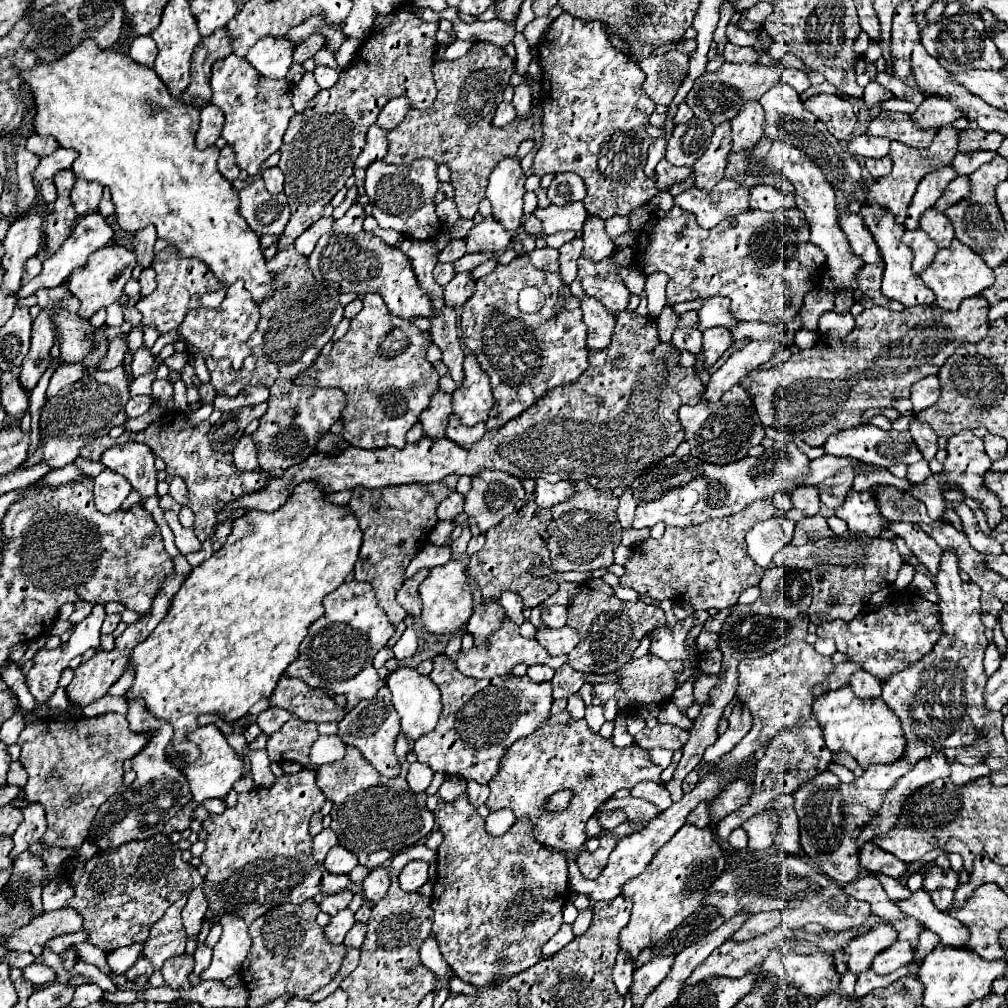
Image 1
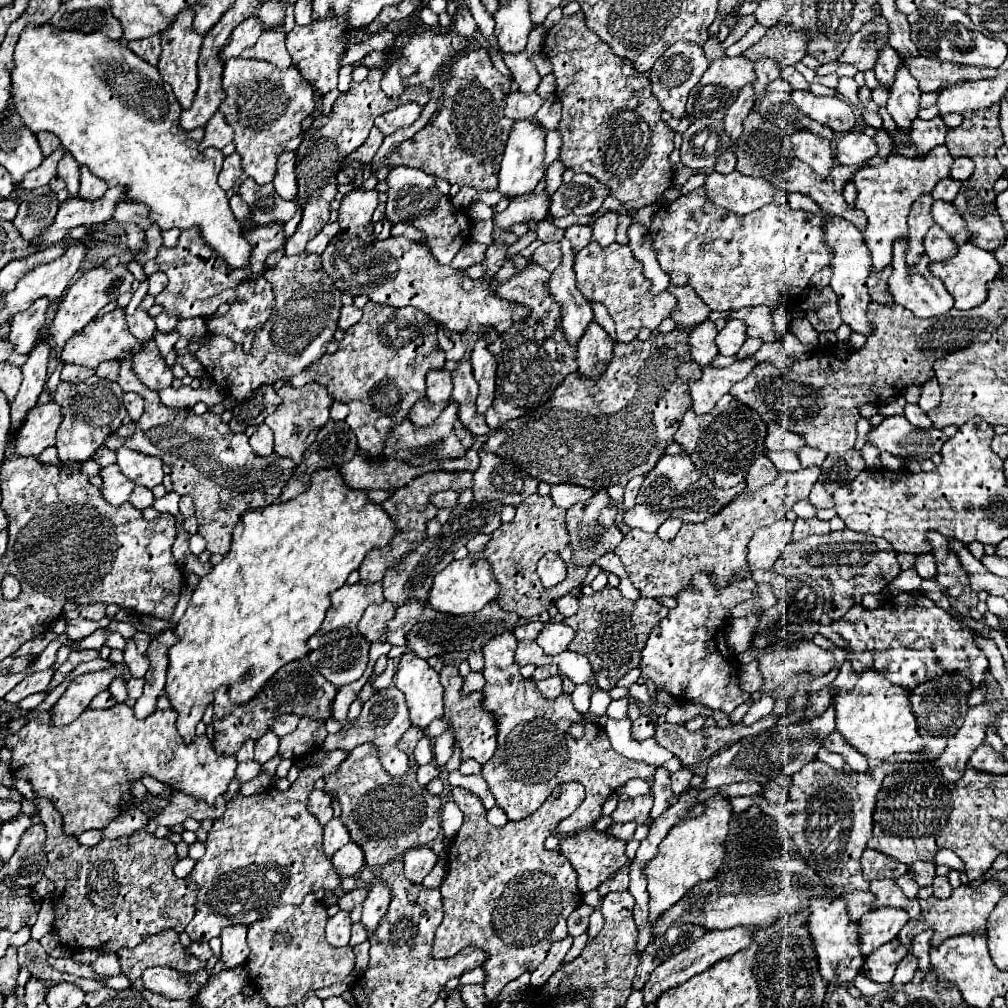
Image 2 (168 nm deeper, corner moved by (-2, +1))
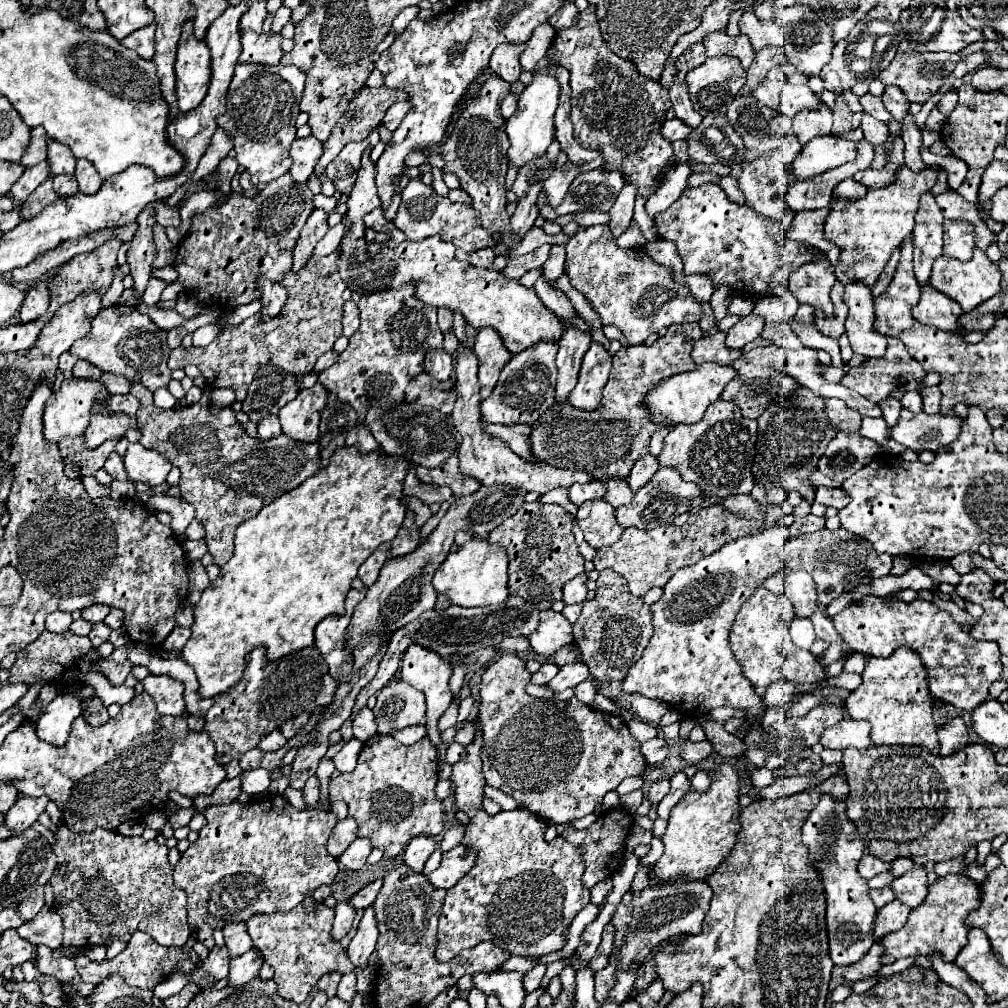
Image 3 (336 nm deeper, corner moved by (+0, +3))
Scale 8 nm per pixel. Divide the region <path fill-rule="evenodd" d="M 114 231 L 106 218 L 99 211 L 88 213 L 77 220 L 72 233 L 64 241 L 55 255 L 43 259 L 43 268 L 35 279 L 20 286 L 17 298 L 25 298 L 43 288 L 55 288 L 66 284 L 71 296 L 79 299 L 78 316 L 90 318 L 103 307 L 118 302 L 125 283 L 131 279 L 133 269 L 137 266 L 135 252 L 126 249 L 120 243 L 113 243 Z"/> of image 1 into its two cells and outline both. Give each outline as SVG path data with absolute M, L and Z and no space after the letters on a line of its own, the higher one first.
M98 210L79 218L77 225L74 226L72 233L64 241L60 250L56 251L55 255L43 259L43 268L40 274L29 283L26 283L26 285L20 286L20 290L17 291L17 298L28 297L43 288L55 288L57 285L66 284L72 271L76 270L77 267L84 267L88 258L90 258L90 254L111 244L113 241L112 237L114 237L112 226L108 224L106 218Z
M111 242L107 247L90 254L86 265L77 267L76 270L72 271L66 282L69 294L79 299L78 316L90 318L103 307L107 308L117 303L123 294L125 283L131 279L133 269L136 266L135 252L126 249L123 244L120 245L118 242Z

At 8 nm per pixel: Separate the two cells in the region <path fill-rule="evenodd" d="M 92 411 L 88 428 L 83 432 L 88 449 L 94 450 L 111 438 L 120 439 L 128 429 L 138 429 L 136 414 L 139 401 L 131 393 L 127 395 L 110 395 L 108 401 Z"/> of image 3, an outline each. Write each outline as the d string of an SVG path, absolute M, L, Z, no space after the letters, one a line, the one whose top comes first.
M127 393L127 395L110 395L106 403L111 413L123 412L128 414L128 416L136 417L139 409L139 401L131 393Z
M107 403L102 404L100 408L102 408L100 414L98 409L92 411L88 428L83 432L84 442L88 449L94 450L111 438L120 439L130 428L138 429L134 416L128 416L123 412L111 413Z

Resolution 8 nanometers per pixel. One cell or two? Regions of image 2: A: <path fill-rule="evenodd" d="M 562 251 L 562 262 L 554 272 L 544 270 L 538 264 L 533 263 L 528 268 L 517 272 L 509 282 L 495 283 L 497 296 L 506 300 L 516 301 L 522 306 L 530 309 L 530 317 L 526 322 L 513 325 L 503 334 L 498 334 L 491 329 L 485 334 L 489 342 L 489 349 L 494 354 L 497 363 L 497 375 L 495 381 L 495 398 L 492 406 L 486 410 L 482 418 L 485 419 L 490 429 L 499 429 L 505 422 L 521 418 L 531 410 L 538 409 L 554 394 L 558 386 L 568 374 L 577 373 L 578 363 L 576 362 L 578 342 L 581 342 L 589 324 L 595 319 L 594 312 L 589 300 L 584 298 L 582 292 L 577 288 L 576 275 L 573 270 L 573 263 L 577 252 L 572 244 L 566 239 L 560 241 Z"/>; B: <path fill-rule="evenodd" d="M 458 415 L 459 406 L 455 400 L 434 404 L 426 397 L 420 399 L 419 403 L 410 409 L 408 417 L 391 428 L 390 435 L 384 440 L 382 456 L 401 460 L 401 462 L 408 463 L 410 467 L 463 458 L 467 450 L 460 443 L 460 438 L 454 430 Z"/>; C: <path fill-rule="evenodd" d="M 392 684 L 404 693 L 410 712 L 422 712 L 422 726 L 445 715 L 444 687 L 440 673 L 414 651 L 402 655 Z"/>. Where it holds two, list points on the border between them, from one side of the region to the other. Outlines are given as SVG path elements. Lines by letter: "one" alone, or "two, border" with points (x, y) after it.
A: two, border (551, 273), (546, 281), (546, 287), (558, 305), (561, 329), (565, 339), (574, 347)
B: two, border (447, 403), (428, 424), (417, 424), (408, 417)
C: one

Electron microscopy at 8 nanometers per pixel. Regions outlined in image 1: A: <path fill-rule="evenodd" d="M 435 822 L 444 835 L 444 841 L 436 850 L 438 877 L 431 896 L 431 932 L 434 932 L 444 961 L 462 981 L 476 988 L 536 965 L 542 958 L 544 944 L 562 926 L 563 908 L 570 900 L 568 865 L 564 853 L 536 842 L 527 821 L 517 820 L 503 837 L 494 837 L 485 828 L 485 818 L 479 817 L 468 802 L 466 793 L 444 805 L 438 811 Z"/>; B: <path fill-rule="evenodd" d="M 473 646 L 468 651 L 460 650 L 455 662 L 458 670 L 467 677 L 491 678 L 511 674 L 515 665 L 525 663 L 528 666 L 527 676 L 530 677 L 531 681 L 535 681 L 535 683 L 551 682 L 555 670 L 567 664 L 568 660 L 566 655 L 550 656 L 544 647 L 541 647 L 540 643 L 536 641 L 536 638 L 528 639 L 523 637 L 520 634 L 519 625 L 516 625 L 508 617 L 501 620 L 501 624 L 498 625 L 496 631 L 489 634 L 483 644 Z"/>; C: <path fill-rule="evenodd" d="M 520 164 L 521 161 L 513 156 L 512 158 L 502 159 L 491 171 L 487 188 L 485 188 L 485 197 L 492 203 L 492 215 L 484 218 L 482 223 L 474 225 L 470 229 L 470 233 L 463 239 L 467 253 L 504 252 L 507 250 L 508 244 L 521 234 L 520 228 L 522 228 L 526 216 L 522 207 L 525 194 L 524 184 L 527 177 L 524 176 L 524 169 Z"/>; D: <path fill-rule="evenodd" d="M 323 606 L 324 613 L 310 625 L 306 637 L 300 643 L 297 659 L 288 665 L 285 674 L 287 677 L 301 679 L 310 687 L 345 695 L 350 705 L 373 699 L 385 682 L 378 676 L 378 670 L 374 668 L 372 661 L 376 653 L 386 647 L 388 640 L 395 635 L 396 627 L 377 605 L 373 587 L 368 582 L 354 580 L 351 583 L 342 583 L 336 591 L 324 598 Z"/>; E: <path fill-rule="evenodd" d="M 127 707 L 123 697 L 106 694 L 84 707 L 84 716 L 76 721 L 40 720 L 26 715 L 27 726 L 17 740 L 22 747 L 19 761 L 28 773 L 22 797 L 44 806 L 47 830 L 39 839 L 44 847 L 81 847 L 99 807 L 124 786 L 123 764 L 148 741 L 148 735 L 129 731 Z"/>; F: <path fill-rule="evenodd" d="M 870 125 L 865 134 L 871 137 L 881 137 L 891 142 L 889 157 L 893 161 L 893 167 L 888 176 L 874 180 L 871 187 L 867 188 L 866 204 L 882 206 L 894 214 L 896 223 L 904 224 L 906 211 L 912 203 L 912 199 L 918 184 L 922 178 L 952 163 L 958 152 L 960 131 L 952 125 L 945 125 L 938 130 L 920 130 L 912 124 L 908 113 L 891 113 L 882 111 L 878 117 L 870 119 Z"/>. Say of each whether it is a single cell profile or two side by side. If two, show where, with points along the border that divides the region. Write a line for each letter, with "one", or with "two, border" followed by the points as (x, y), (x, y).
A: one
B: two, border (528, 666), (543, 663), (554, 670)
C: two, border (491, 215), (507, 231), (519, 229)
D: one
E: two, border (125, 714), (106, 712), (84, 716)
F: two, border (937, 130), (933, 139), (926, 147), (912, 147), (896, 140), (891, 142)

